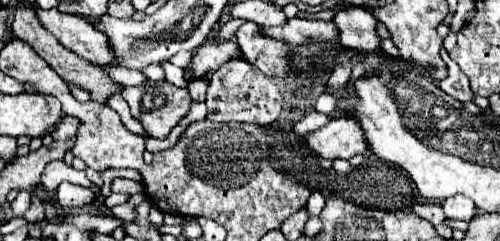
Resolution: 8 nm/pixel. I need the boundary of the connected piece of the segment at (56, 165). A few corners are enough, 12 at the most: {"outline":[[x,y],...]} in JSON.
{"outline":[[54,160],[42,172],[42,186],[54,198],[62,180],[94,184],[82,170]]}

